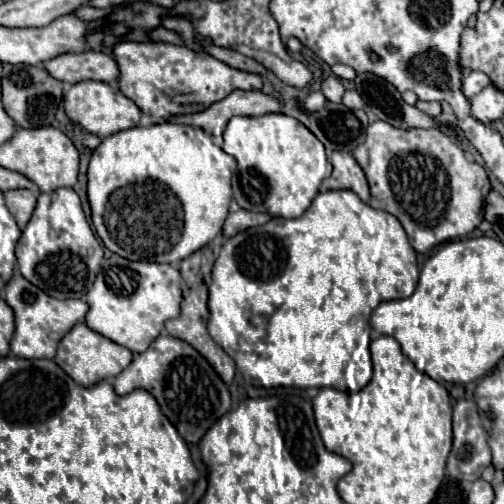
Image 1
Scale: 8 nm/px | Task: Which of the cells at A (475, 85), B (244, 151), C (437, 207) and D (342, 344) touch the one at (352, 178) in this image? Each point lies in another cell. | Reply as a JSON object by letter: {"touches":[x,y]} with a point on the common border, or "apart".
{"A":"apart","B":{"touches":[330,174]},"C":{"touches":[364,175]},"D":{"touches":[346,189]}}

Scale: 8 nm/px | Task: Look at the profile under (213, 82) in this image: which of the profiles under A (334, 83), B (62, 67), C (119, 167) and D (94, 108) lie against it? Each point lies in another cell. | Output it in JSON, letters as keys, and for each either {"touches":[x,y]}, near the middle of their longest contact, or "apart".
{"A":"apart","B":{"touches":[117,66]},"C":{"touches":[159,120]},"D":{"touches":[131,100]}}

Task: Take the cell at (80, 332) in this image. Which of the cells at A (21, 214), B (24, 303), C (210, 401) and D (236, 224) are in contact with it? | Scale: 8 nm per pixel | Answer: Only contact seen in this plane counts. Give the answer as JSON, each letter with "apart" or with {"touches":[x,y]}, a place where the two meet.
{"A":"apart","B":{"touches":[64,336]},"C":{"touches":[124,368]},"D":"apart"}

